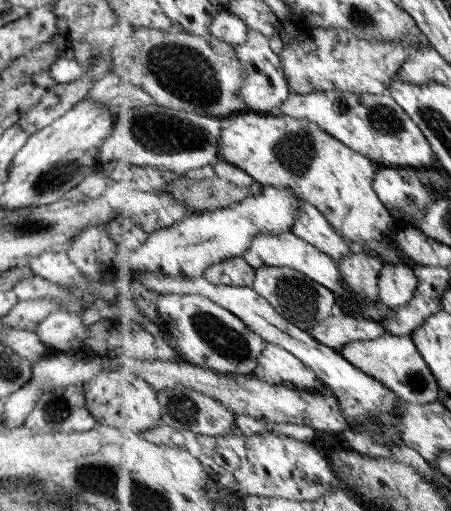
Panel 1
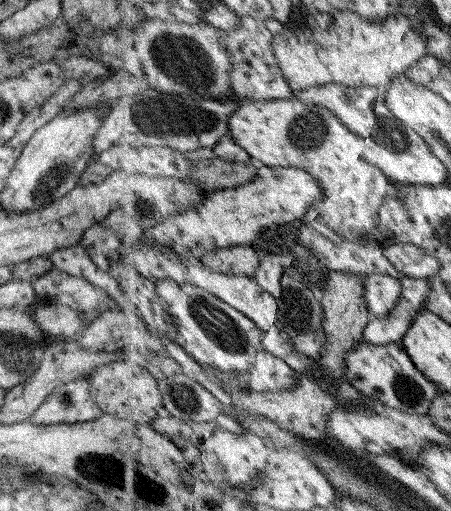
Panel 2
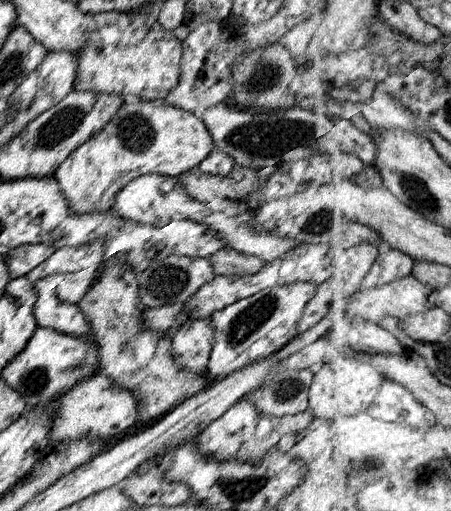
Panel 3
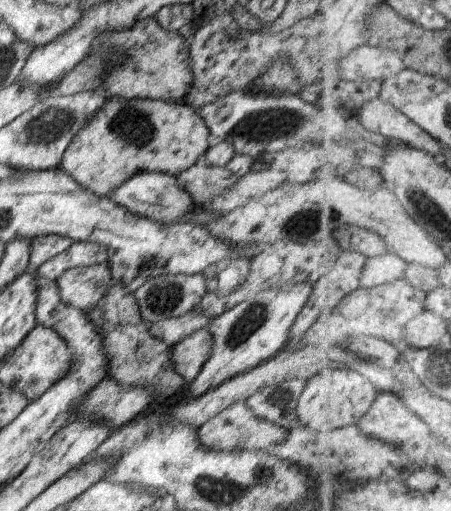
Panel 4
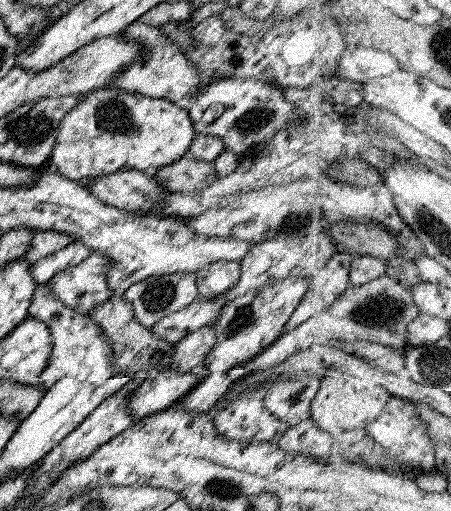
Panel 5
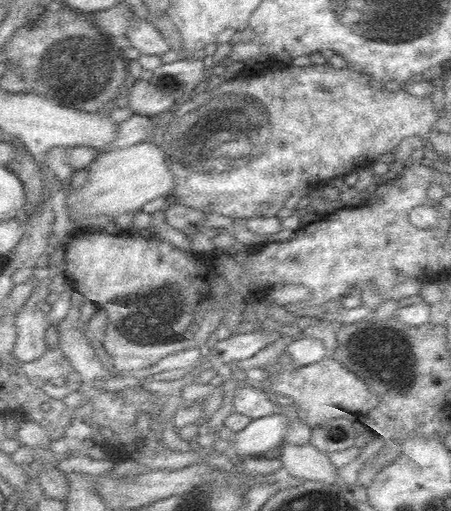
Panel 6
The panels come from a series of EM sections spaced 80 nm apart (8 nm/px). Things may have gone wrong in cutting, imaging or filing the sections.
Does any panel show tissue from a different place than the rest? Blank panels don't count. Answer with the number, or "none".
6

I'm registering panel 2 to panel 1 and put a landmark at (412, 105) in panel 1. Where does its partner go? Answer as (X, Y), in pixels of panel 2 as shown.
(412, 119)

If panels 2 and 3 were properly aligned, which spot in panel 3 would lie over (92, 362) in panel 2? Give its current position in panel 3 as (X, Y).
(376, 363)

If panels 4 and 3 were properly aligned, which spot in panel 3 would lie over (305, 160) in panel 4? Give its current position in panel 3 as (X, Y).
(317, 162)

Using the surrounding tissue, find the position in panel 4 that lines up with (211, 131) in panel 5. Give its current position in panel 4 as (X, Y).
(221, 132)

